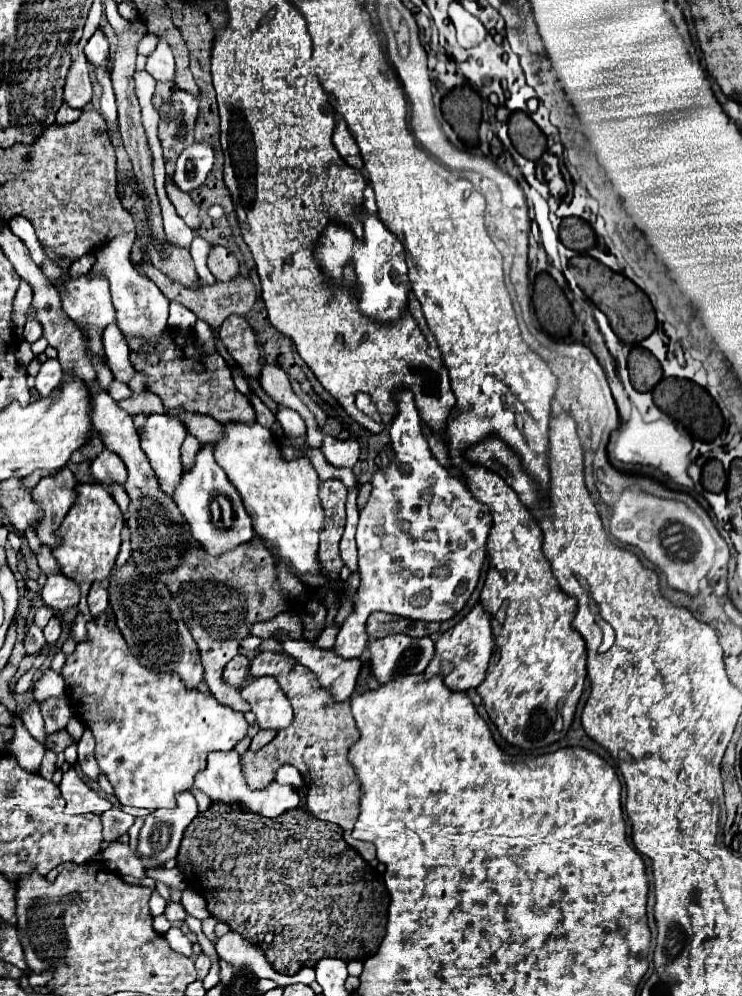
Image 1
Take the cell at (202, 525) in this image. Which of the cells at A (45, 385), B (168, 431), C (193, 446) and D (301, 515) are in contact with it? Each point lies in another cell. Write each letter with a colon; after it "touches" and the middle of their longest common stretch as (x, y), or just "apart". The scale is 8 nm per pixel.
A: apart
B: touches (177, 484)
C: touches (194, 459)
D: touches (235, 489)

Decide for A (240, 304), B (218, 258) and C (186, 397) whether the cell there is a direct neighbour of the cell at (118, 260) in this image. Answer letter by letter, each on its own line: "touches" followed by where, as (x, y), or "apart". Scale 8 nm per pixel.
A: touches (156, 284)
B: apart
C: touches (144, 341)

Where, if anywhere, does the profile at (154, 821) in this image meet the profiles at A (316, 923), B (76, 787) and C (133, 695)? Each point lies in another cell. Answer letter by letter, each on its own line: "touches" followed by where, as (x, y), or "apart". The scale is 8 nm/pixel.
A: touches (182, 834)
B: apart
C: touches (176, 801)

